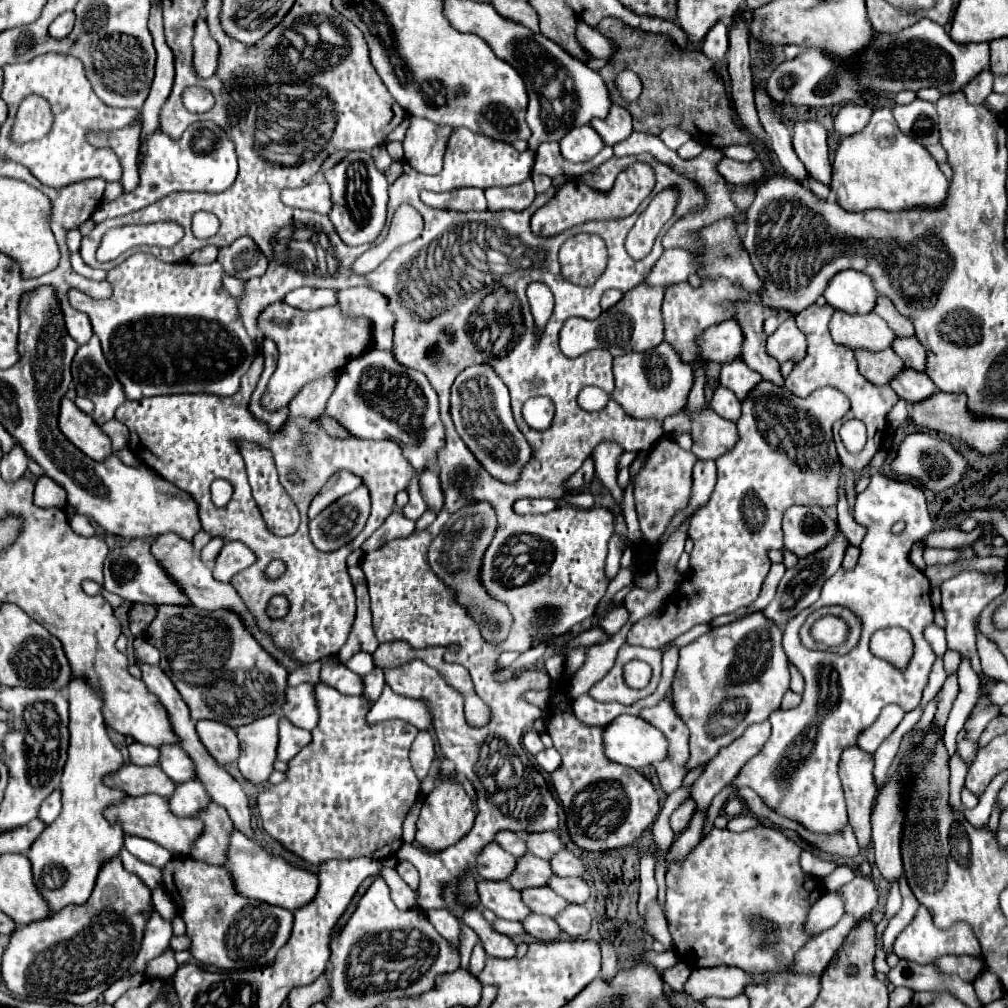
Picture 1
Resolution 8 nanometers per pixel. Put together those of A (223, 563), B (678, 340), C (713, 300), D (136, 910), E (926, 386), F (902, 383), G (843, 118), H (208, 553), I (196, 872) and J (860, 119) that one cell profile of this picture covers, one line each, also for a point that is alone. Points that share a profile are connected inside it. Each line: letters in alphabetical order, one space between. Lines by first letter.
A
B C
D
E F
G J
H
I

